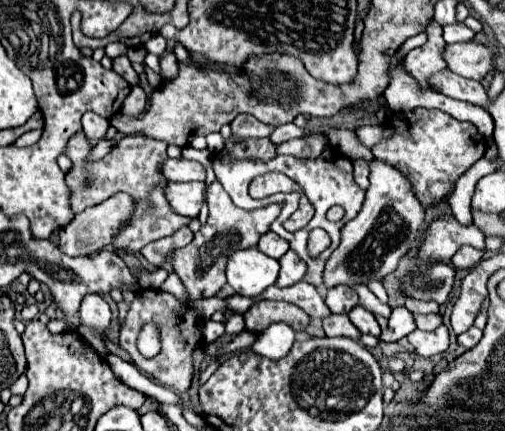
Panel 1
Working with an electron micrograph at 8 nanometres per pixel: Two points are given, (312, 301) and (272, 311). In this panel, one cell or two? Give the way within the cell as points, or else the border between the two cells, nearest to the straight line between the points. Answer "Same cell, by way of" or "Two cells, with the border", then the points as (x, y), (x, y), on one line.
Two cells, with the border (261, 301), (288, 302), (289, 305), (294, 305), (297, 306), (297, 309), (304, 310), (311, 318), (311, 321)

